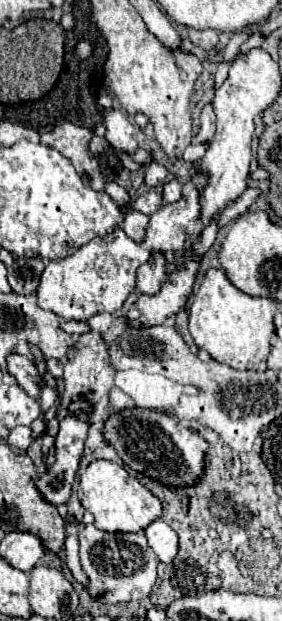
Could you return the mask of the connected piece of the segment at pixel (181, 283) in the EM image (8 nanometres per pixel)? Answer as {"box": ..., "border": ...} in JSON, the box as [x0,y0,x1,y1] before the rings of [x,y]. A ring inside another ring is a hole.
{"box":[130,254,200,328],"border":[[[186,254],[182,268],[168,276],[166,284],[160,288],[160,292],[156,296],[138,298],[140,318],[132,320],[130,326],[140,328],[140,326],[164,324],[168,320],[168,316],[174,316],[186,304],[188,294],[192,292],[198,266],[200,264],[192,260],[192,254]]]}

